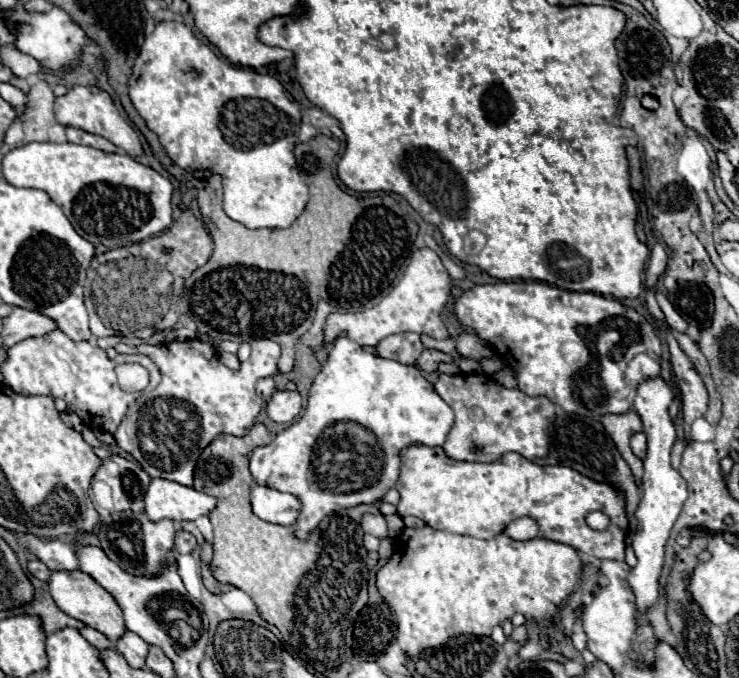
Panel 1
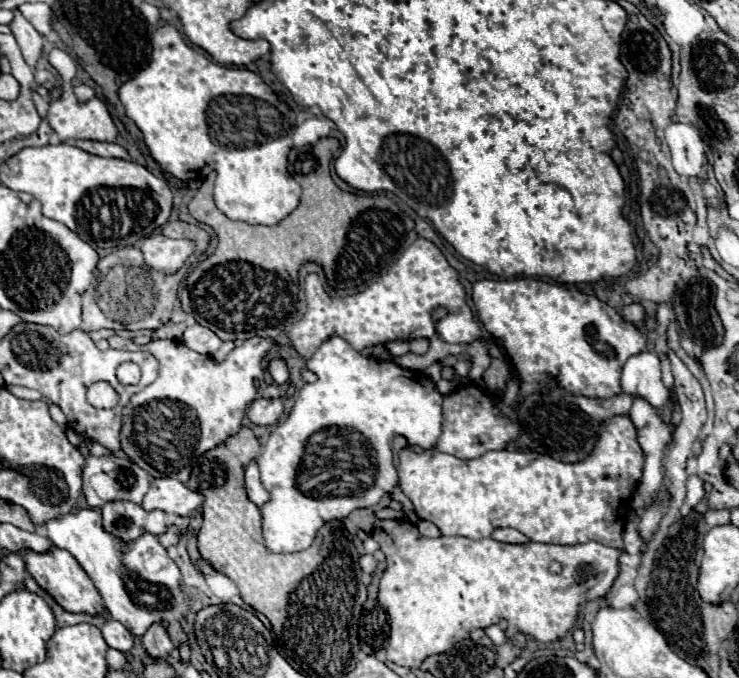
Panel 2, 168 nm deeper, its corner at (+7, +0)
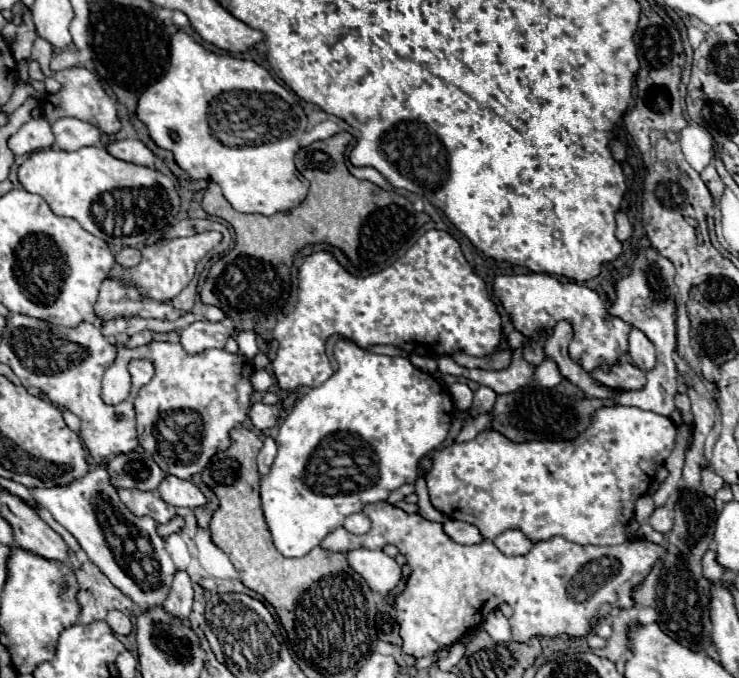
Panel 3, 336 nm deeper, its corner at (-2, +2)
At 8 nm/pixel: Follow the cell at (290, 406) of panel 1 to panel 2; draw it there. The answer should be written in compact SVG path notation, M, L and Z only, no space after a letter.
M258 398L258 400L254 400L254 402L248 406L246 414L248 414L248 418L250 418L252 424L272 426L272 424L278 422L282 410L284 410L284 406L282 406L282 400L280 400L280 398L278 398L278 400Z

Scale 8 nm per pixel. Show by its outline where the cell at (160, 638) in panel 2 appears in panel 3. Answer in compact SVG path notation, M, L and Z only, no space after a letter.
M177 572L173 586L171 586L171 594L167 598L167 602L163 604L165 612L171 618L179 618L179 620L187 620L191 614L191 604L193 604L193 588L191 588L191 580L187 576L187 572Z

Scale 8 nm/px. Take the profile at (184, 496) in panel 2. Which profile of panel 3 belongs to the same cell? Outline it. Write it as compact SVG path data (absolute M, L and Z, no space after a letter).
M165 476L163 482L157 488L159 496L171 504L171 506L185 506L185 508L197 508L203 506L207 500L203 492L189 480L181 480L175 476Z

